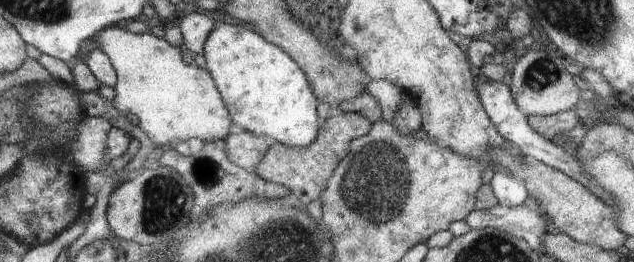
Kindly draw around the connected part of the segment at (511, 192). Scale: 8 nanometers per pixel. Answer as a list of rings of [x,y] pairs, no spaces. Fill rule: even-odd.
[[[504,167],[494,170],[490,187],[492,187],[498,204],[505,207],[519,207],[528,199],[526,185],[513,177]]]

